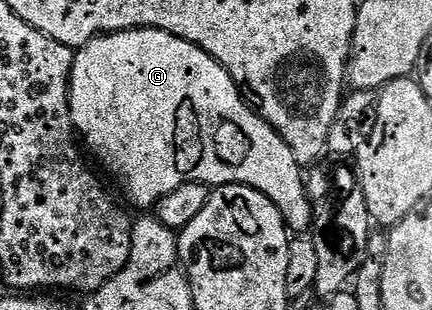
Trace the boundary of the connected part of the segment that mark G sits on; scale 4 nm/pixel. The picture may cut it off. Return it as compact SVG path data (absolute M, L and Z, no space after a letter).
M131 28L127 32L108 32L106 36L95 37L85 47L76 51L69 85L69 103L71 123L76 133L81 137L82 143L84 145L87 143L95 151L96 158L119 179L119 184L127 191L128 198L137 207L143 208L139 210L154 209L160 198L167 194L173 194L173 190L177 190L177 186L189 182L208 186L244 184L265 194L265 198L269 198L269 202L273 202L273 206L277 206L277 210L281 210L283 220L292 233L306 233L303 231L310 226L313 201L307 194L304 169L297 162L297 158L293 158L293 150L289 150L285 138L281 138L281 134L277 134L277 130L273 130L273 126L269 126L269 122L265 122L265 118L261 118L259 113L247 103L238 84L235 83L235 79L227 73L227 70L222 68L208 52L189 43L188 40L182 40L168 32L162 32L159 28Z

